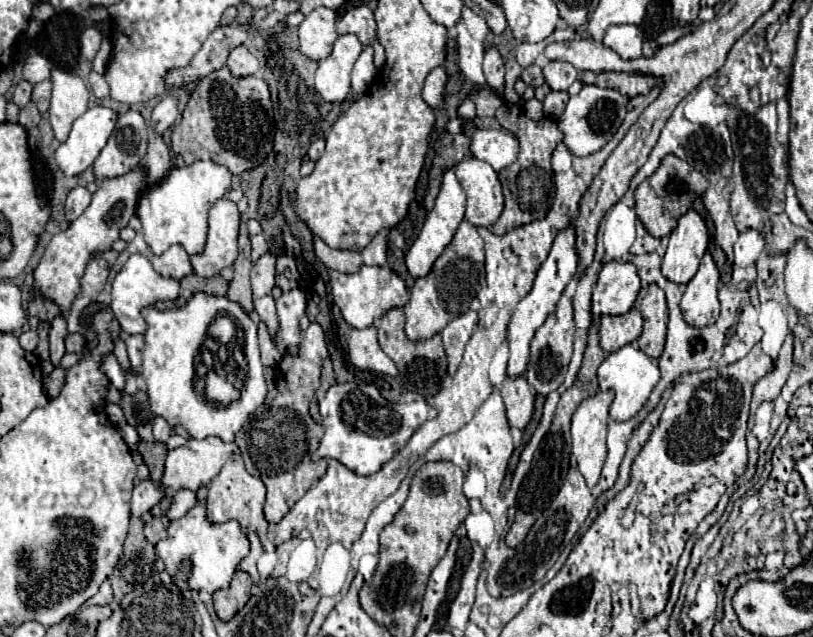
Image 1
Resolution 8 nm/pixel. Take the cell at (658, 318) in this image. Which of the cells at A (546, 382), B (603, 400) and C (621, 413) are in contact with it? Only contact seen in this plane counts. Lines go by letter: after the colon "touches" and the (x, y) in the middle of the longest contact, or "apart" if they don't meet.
A: apart
B: apart
C: touches (644, 352)

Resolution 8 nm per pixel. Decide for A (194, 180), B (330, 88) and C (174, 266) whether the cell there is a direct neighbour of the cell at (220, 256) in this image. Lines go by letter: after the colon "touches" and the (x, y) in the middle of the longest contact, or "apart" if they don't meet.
A: touches (208, 226)
B: apart
C: touches (191, 264)

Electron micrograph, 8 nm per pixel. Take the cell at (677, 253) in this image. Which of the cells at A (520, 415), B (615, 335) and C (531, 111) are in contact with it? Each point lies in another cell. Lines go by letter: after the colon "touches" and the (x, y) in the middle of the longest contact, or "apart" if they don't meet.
A: apart
B: apart
C: apart

